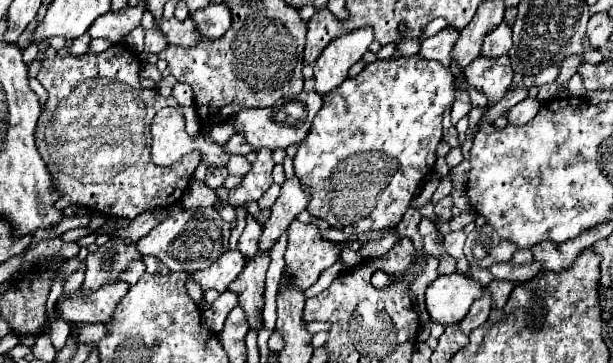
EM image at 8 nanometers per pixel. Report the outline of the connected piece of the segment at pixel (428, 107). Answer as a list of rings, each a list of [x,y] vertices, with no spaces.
[[[422,55],[374,61],[358,77],[346,79],[336,91],[324,95],[324,105],[312,123],[312,131],[294,157],[296,177],[310,195],[308,213],[346,233],[396,227],[410,207],[420,181],[434,167],[436,147],[442,141],[442,113],[452,103],[454,75]]]

